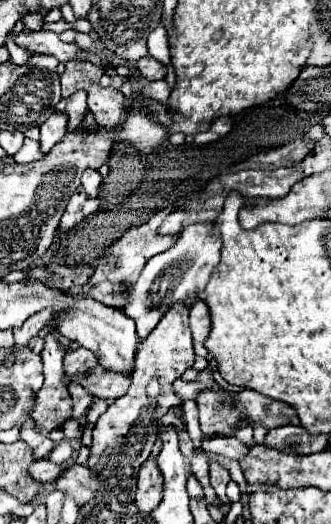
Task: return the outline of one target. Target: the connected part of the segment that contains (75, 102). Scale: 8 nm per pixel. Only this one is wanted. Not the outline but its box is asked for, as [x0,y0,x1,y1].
[56,92,88,130]

